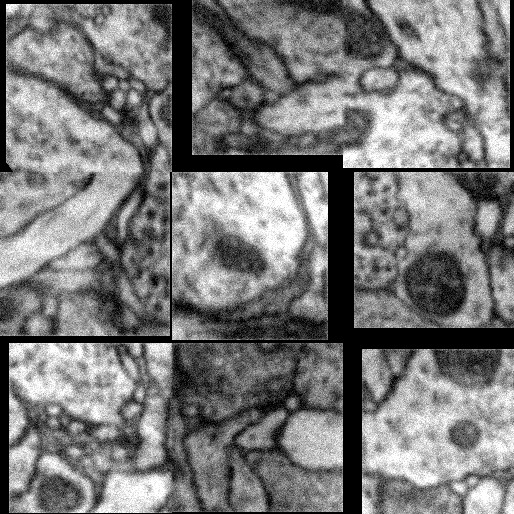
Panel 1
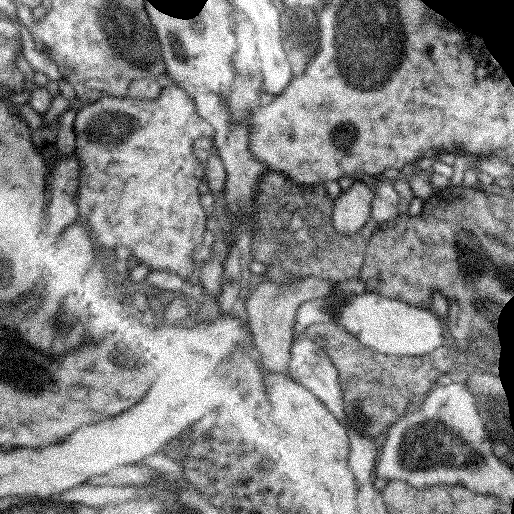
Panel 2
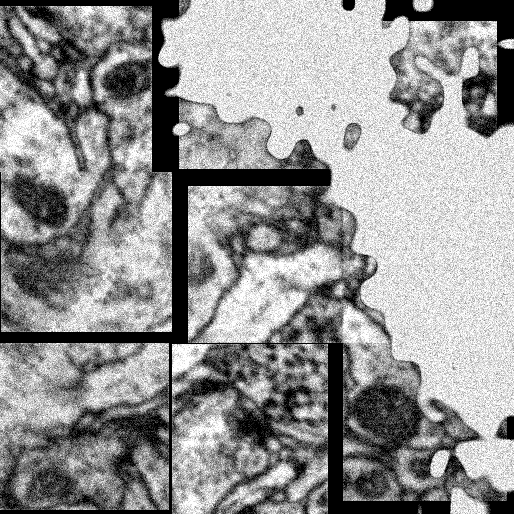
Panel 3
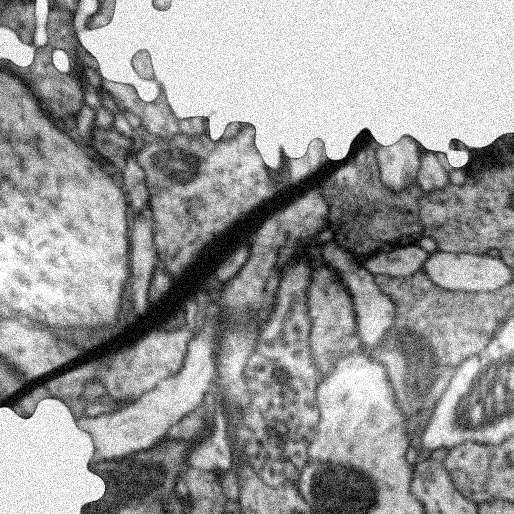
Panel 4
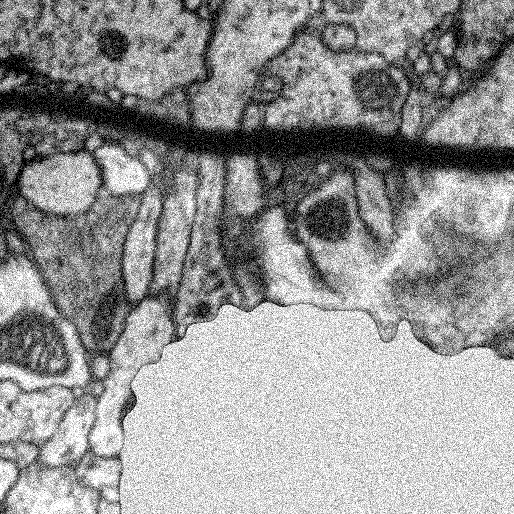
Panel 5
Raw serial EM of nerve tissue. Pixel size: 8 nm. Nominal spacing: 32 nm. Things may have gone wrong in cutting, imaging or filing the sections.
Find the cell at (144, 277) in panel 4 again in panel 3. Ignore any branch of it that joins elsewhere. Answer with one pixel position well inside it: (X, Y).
(92, 128)

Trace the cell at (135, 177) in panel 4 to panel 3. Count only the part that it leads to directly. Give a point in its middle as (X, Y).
(81, 85)

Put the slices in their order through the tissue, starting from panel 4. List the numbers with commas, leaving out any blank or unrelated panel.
4, 5, 1, 2, 3

